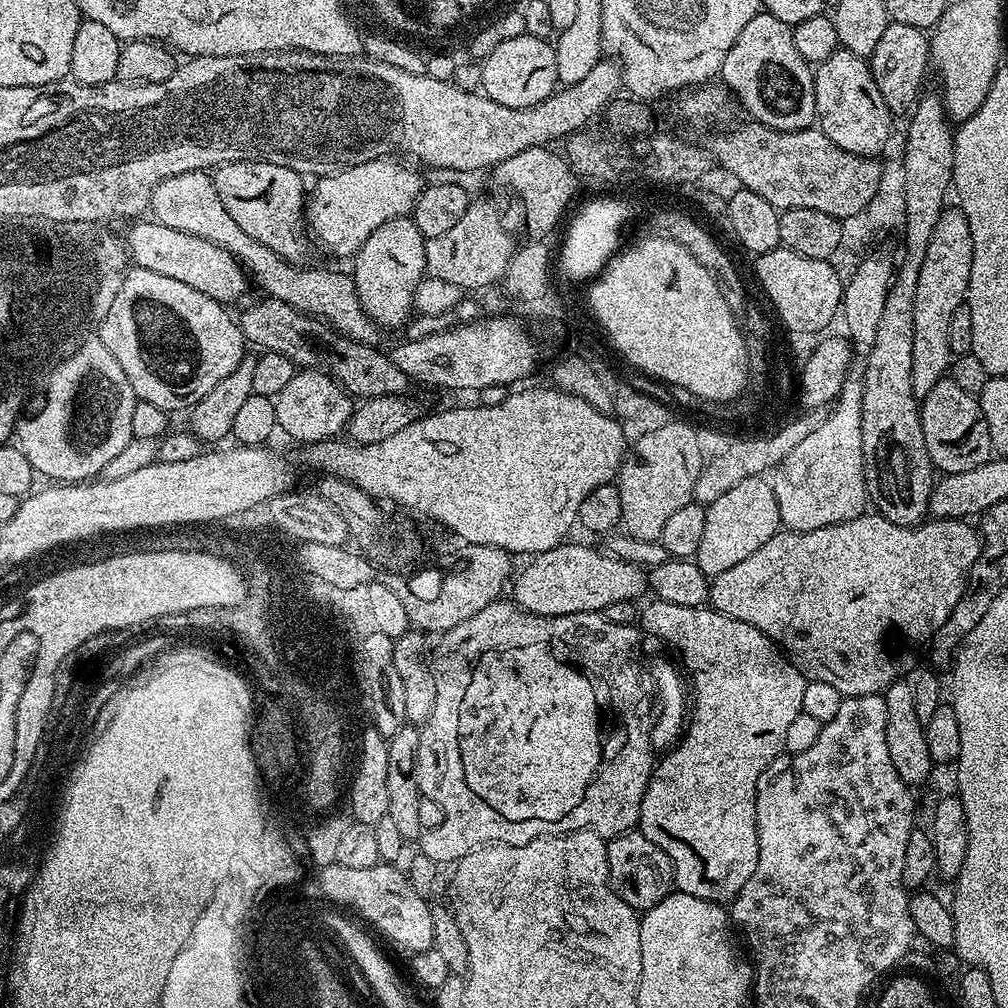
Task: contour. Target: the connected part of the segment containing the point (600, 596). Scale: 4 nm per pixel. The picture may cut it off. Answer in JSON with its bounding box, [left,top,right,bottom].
[511,542,646,616]

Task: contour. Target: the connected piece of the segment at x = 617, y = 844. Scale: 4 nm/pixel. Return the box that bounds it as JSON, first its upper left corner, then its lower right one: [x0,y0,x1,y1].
[607,832,672,914]

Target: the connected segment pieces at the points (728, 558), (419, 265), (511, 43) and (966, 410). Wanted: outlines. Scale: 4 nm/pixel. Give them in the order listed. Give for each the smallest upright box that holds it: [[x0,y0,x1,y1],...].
[[694,476,782,578],[350,219,426,329],[481,35,558,108],[919,378,993,474]]

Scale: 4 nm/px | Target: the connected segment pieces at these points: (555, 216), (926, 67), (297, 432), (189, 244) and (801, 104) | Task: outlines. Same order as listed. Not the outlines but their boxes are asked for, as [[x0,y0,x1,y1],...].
[[490,146,582,238],[870,22,930,114],[275,368,353,446],[126,222,250,306],[719,10,817,132]]

